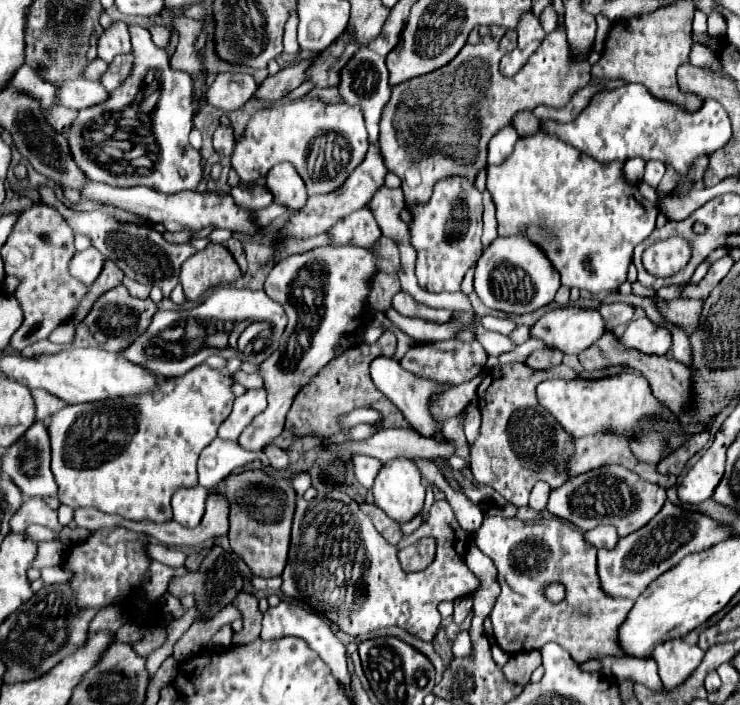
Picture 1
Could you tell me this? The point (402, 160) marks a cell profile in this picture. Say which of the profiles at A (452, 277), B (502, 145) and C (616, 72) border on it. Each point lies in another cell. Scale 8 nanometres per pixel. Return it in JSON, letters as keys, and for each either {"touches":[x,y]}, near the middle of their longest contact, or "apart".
{"A":{"touches":[434,186]},"B":{"touches":[490,140]},"C":{"touches":[590,72]}}

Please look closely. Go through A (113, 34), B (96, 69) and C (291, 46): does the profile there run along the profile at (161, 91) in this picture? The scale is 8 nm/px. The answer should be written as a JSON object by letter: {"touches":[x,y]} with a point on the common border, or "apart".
{"A":{"touches":[129,37]},"B":"apart","C":"apart"}

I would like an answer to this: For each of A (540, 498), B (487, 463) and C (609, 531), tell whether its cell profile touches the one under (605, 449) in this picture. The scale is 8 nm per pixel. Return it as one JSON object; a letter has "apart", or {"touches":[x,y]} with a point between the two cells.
{"A":"apart","B":{"touches":[567,459]},"C":"apart"}

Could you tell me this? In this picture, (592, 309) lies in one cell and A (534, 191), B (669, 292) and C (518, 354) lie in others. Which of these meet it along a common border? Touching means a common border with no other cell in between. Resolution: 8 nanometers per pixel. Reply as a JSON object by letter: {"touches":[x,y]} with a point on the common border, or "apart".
{"A":{"touches":[590,294]},"B":"apart","C":{"touches":[539,342]}}

